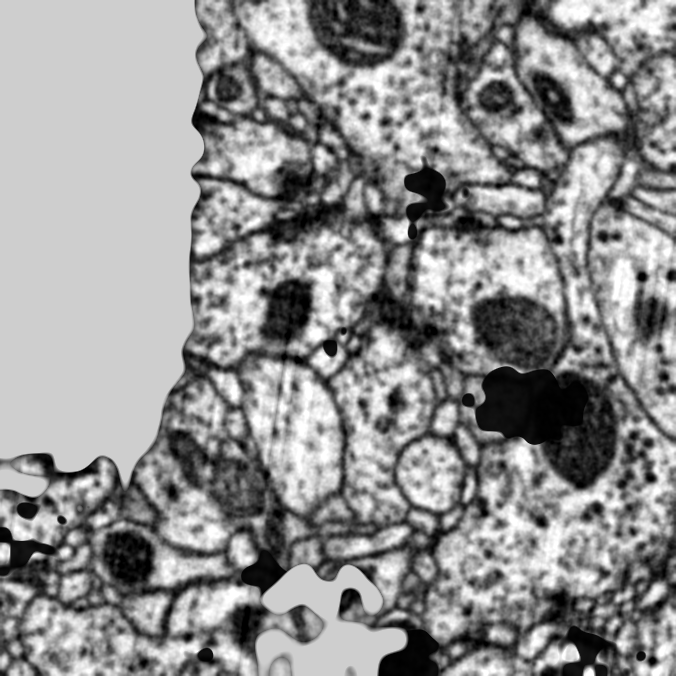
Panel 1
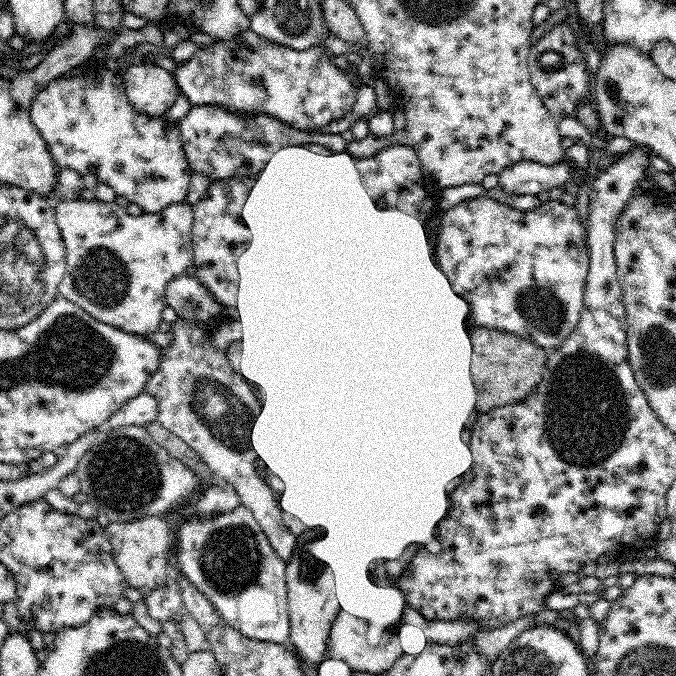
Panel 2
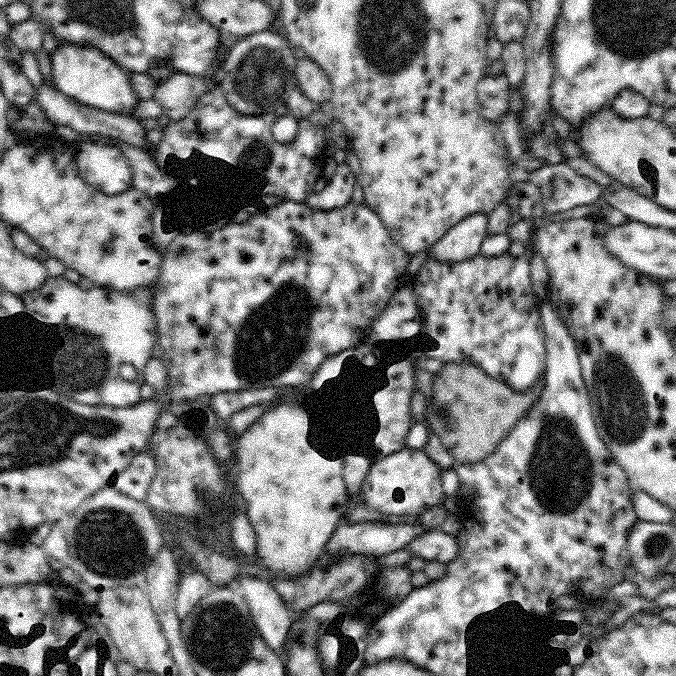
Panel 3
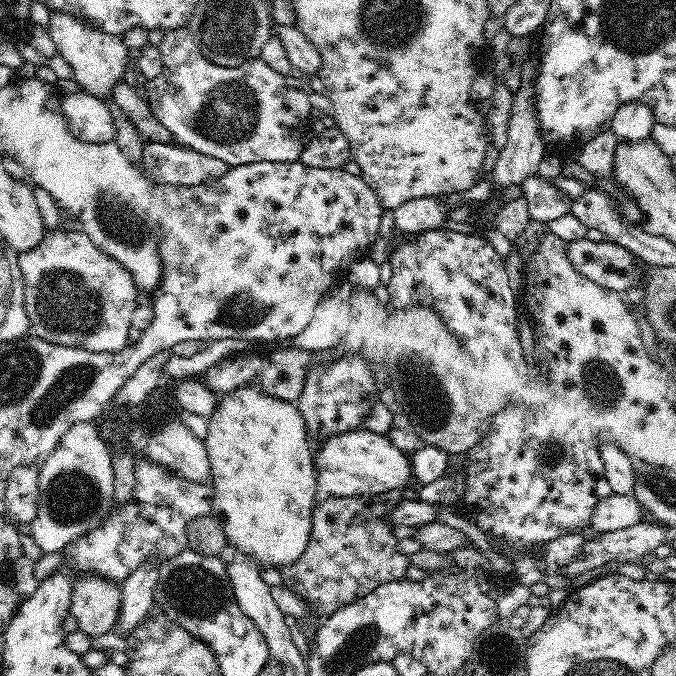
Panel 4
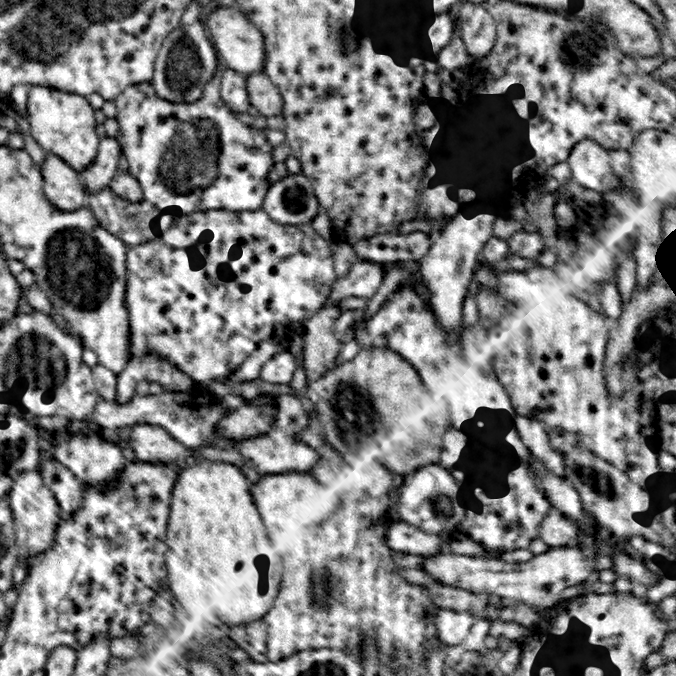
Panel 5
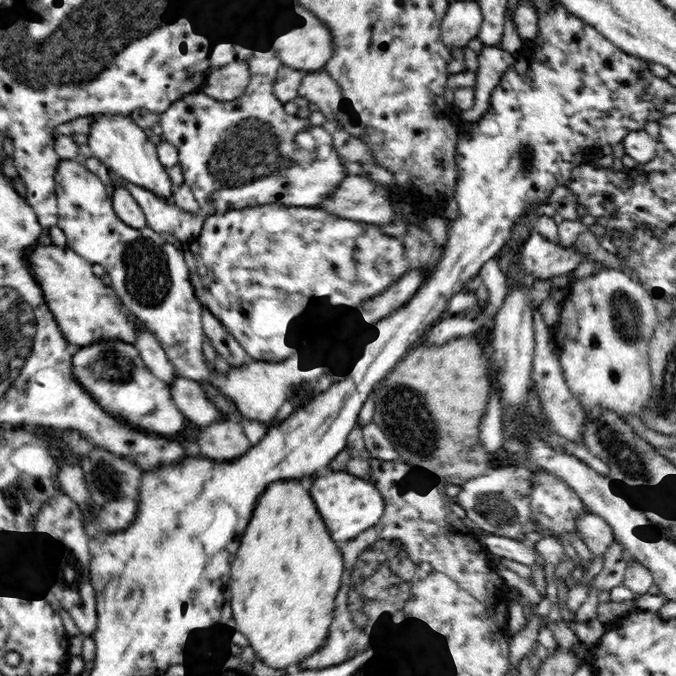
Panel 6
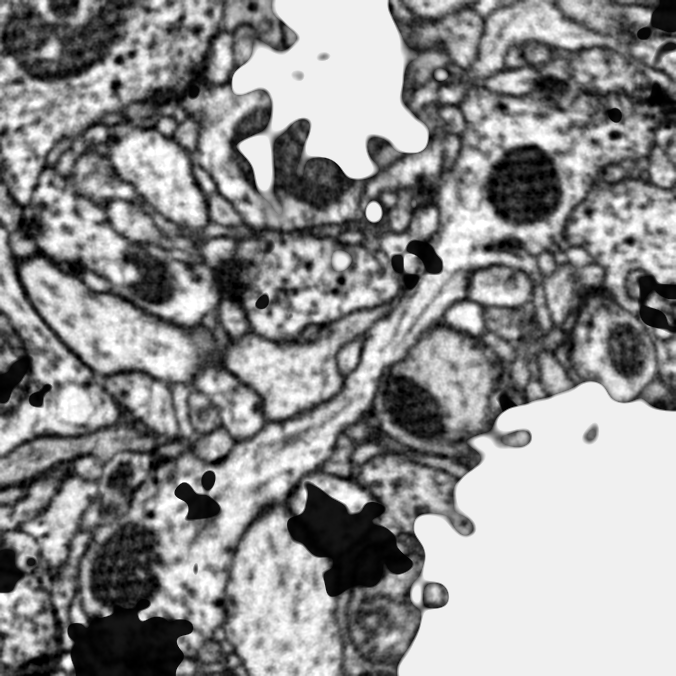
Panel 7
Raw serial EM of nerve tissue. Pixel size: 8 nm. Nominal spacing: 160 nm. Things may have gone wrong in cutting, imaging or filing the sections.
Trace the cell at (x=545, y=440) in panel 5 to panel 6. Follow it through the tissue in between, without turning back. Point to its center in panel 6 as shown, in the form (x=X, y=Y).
(x=565, y=416)

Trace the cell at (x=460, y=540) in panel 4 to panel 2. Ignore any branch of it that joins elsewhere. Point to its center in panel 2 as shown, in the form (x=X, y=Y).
(x=319, y=578)

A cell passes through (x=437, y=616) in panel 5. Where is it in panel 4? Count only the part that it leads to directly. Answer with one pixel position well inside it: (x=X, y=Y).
(x=564, y=550)

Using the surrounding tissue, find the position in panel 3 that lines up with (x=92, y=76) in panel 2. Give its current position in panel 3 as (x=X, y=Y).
(x=38, y=154)

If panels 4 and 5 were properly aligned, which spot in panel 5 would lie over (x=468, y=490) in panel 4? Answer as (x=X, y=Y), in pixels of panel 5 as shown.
(x=426, y=508)

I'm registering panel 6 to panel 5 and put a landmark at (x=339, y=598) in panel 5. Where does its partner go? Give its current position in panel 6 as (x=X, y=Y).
(x=400, y=582)

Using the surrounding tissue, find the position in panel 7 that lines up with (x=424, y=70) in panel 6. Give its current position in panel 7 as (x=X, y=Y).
(x=415, y=84)

